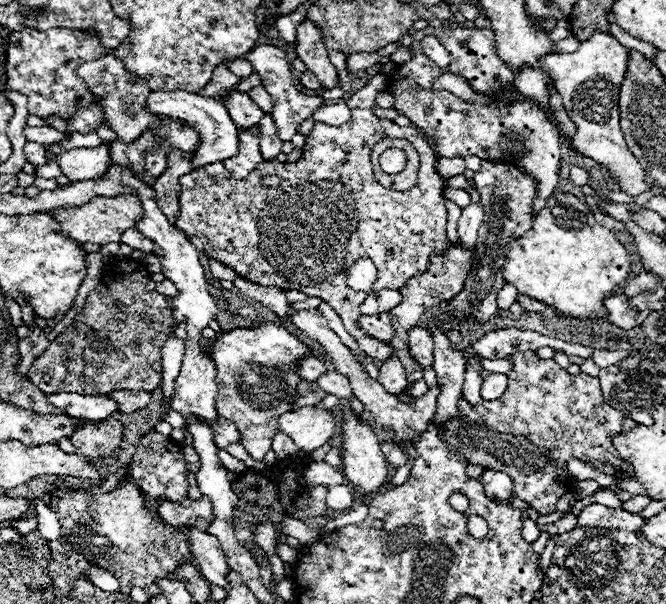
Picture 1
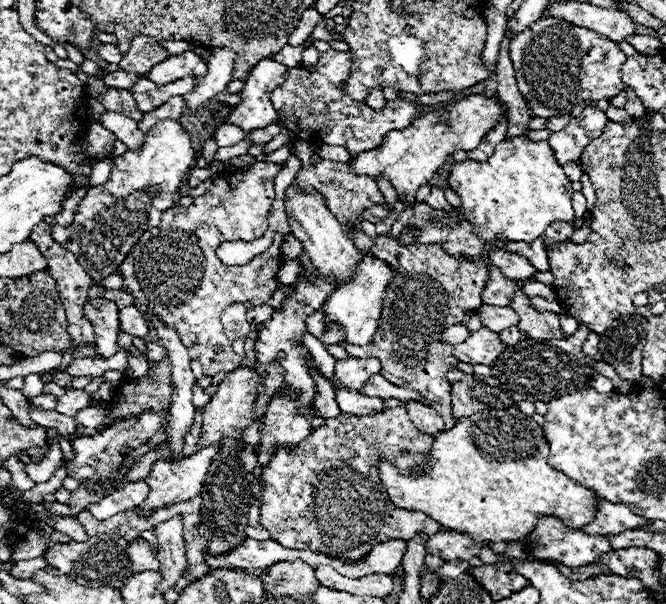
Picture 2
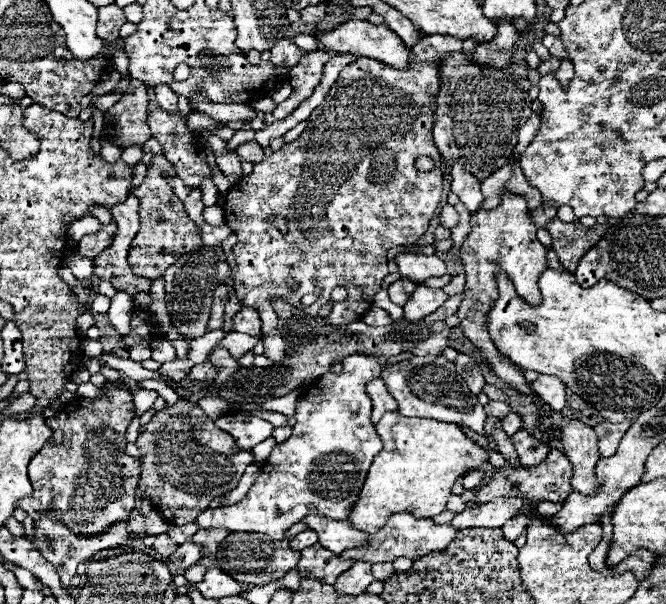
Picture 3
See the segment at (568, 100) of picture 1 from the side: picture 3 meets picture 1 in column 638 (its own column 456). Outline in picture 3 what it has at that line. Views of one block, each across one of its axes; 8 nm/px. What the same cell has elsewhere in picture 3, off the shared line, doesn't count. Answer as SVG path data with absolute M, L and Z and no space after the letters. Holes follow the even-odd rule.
M454 164L452 168L452 192L460 196L460 202L468 208L468 212L476 212L480 202L484 202L484 194L480 192L480 182L462 170L462 166Z

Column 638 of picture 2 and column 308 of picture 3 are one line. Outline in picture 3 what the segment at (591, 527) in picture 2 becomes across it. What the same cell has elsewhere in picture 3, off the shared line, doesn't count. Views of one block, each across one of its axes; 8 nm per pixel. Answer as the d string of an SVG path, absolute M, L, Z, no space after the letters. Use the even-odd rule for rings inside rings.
M306 516L302 520L310 530L316 530L320 544L336 554L342 554L348 548L364 546L370 540L370 534L356 530L348 520L328 520L324 516Z

